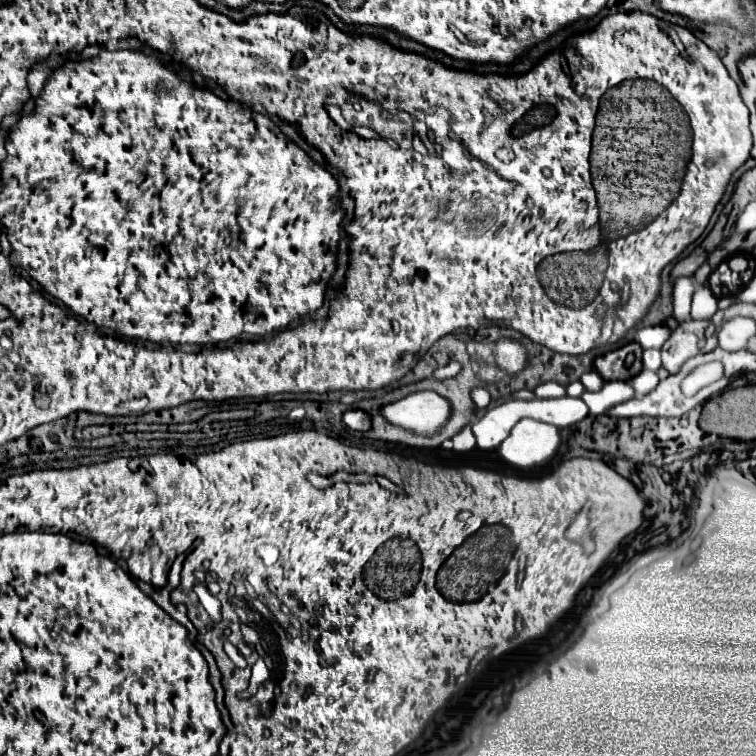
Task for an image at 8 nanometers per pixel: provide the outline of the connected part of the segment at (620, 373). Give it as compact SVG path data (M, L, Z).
M636 342L626 344L604 356L598 356L594 366L604 380L630 380L642 370L642 348Z

